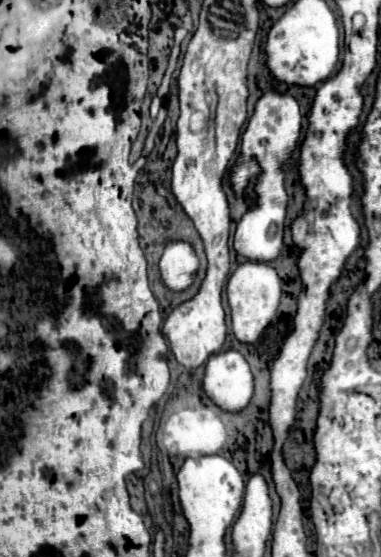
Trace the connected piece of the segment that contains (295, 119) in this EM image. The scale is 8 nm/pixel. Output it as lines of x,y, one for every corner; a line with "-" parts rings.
268,91
256,103
254,115
248,121
248,127
242,137
242,147
250,151
250,155
258,161
260,173
256,181
258,195
250,203
250,209
242,215
240,225
236,227
236,251
248,259
256,261
272,261
282,251
284,237
284,217
288,205
288,194
284,187
286,171
284,163
291,157
298,146
302,115
294,97
286,97
278,91

